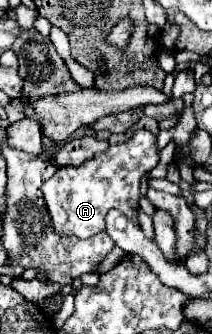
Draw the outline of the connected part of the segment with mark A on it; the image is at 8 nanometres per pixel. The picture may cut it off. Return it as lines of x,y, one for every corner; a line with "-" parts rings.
138,130
128,142
110,146
106,152
96,154
78,168
58,168
58,172
42,184
54,230
60,236
74,234
78,238
90,238
106,230
106,212
112,208
120,210
134,224
138,224
140,180
148,170
156,168
158,162
160,154
156,134
150,130

